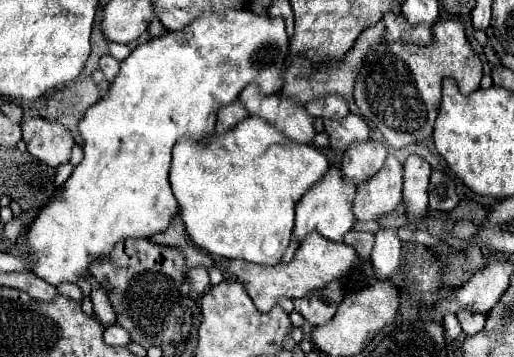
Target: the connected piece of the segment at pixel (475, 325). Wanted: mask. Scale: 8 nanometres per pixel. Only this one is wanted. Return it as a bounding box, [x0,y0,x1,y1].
[457,310,485,336]

